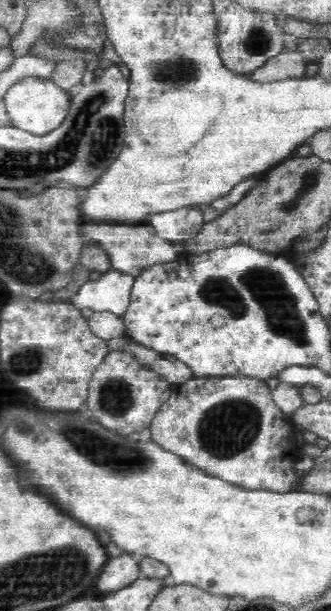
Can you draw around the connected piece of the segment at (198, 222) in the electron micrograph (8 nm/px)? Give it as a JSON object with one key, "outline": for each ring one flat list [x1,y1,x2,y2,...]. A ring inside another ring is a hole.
{"outline":[[182,207,174,211,151,213,147,222,157,234,168,241,178,243,190,239,204,225,202,212,198,207]]}

